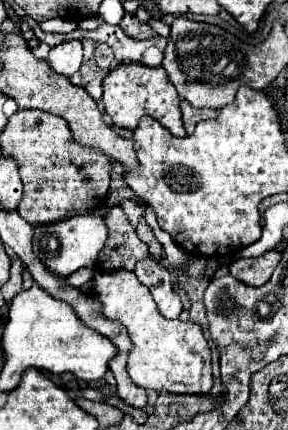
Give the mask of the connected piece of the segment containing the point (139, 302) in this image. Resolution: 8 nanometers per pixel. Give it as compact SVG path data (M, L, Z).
M96 269L92 275L92 295L102 303L100 313L110 321L118 321L132 339L134 347L128 355L126 371L134 385L154 391L196 395L204 395L212 389L210 347L202 335L200 325L192 321L162 317L152 295L132 271Z

